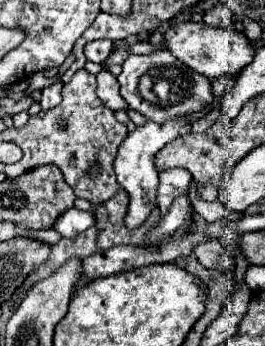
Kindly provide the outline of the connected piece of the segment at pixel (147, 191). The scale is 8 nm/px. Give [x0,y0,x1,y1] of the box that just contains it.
[115,115,189,227]

